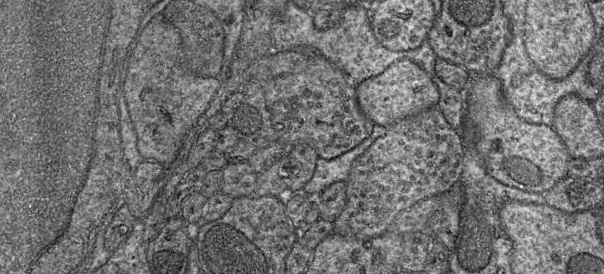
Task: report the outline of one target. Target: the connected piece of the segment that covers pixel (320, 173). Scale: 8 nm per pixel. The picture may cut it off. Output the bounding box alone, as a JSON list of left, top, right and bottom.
[303,125,389,196]

